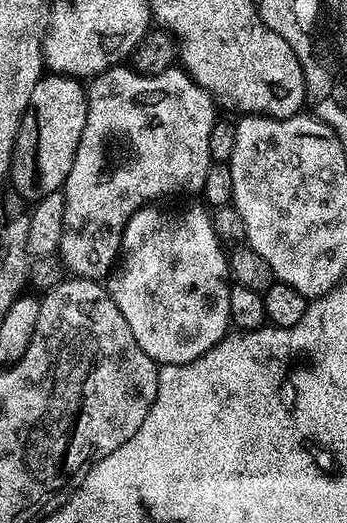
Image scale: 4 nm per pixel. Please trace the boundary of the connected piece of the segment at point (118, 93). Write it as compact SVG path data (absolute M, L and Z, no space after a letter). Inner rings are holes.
M120 64L96 74L87 86L87 115L85 116L85 132L81 132L81 140L77 144L77 156L73 160L73 168L69 168L69 176L63 182L63 199L65 200L65 228L61 232L61 244L57 251L63 259L64 267L72 275L81 278L102 279L114 267L123 245L123 229L127 222L141 206L154 203L162 194L175 194L178 190L202 191L205 184L205 172L209 172L212 160L209 156L209 135L213 133L213 124L217 120L215 114L216 99L201 84L194 81L190 74L182 68L172 68L160 74L141 74L127 64Z

